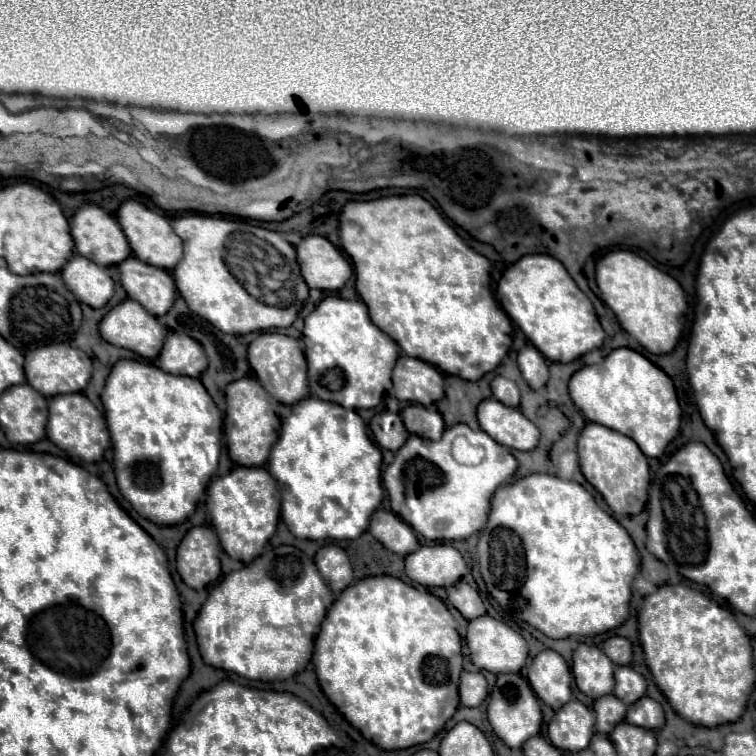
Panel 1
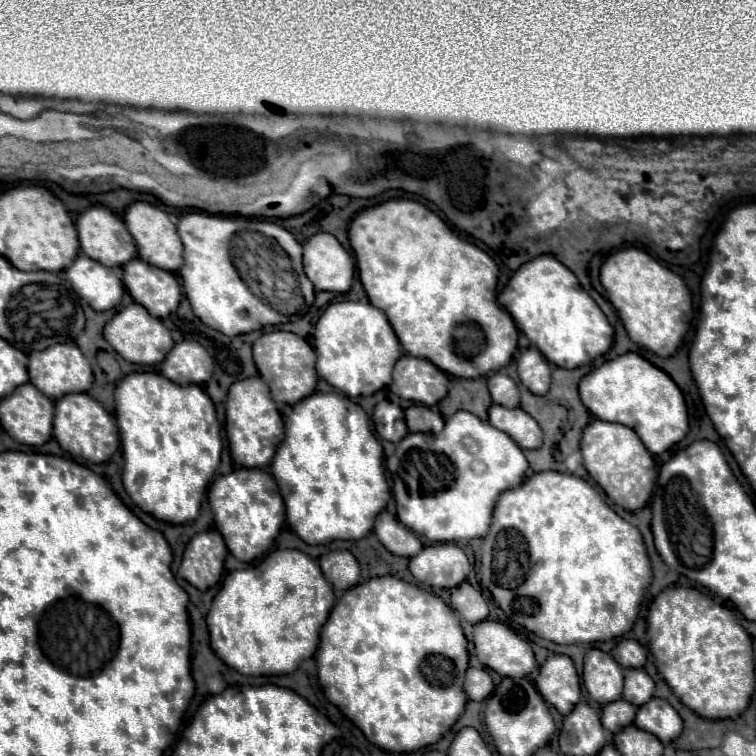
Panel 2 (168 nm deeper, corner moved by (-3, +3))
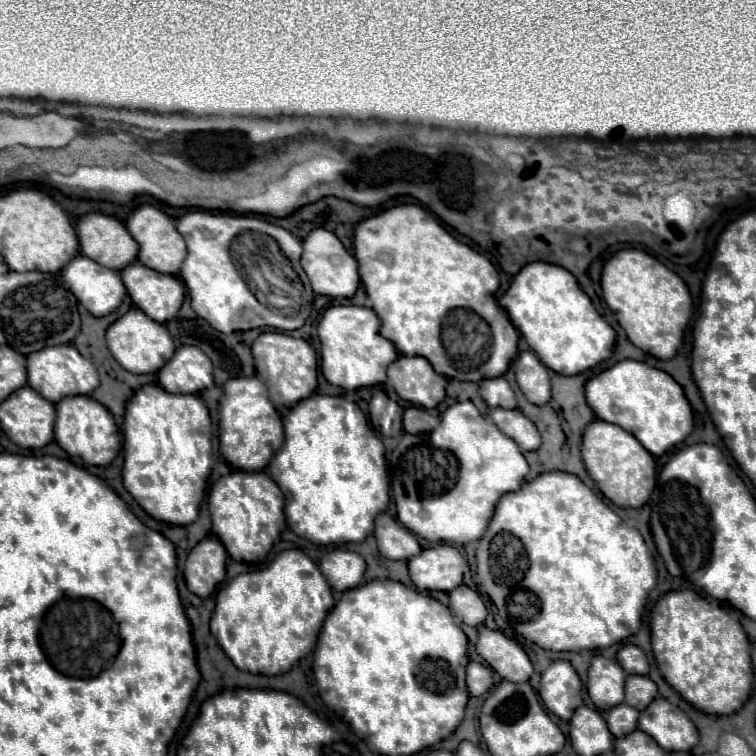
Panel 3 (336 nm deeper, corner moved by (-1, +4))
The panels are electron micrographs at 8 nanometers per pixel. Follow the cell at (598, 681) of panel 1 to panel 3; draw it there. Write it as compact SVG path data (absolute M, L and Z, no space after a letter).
M602 655L592 659L588 669L588 695L600 711L606 711L624 701L624 681L626 673L622 667L618 667L616 661Z

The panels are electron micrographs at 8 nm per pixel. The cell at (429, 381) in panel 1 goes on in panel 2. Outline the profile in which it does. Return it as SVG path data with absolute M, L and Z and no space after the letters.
M402 356L394 366L390 391L404 400L434 406L448 394L448 376L424 358Z

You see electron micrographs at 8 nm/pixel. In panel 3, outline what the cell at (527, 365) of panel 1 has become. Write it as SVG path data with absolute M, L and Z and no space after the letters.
M522 351L514 359L514 373L518 387L530 403L544 405L550 399L550 371L534 351Z

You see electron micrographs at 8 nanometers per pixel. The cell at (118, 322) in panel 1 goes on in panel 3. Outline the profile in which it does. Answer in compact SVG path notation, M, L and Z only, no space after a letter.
M130 309L106 329L106 345L112 357L130 373L156 373L174 355L174 341L162 323L154 323L144 311Z

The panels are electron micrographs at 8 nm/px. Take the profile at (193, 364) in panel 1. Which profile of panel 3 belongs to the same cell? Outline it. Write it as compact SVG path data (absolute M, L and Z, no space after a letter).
M182 345L158 371L158 383L170 393L200 393L214 385L212 361L194 345Z

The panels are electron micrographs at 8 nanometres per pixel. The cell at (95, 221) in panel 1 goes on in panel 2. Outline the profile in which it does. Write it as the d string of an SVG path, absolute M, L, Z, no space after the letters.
M92 206L86 212L82 212L76 220L76 230L78 230L82 252L108 268L124 266L128 260L136 256L136 242L132 240L132 236L128 236L126 224L116 214L112 214L108 208Z

